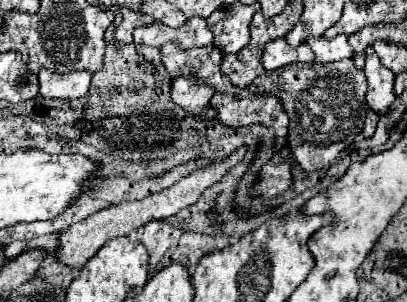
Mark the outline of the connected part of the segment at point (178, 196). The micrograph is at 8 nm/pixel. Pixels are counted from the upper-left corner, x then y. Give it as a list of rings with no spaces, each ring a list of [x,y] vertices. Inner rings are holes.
[[[241,146],[237,148],[233,154],[229,154],[227,158],[219,160],[219,162],[211,162],[199,170],[195,170],[193,174],[185,176],[183,180],[179,180],[177,184],[173,184],[171,188],[159,192],[159,194],[151,194],[143,200],[133,200],[133,202],[119,202],[115,206],[109,206],[105,210],[99,210],[95,212],[93,216],[85,218],[83,222],[77,222],[69,228],[65,228],[61,232],[61,248],[59,248],[59,258],[61,262],[73,266],[73,268],[81,268],[91,256],[97,254],[97,250],[111,238],[117,238],[117,236],[129,236],[131,230],[151,222],[151,220],[161,220],[161,218],[169,218],[173,214],[177,214],[179,210],[195,204],[199,200],[199,196],[209,188],[213,186],[215,182],[219,182],[233,166],[237,166],[243,158],[245,158],[245,152],[247,152],[247,146]]]

